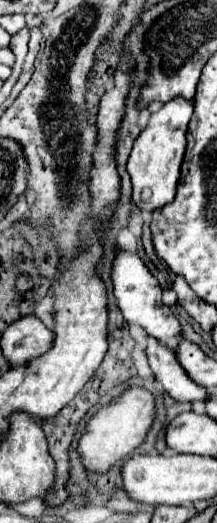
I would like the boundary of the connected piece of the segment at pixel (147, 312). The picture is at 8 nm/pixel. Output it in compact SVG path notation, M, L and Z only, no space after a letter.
M118 250L112 266L112 282L114 282L114 296L122 310L122 316L128 324L138 324L146 334L154 336L158 342L162 342L168 350L176 352L178 342L184 340L182 326L178 318L172 314L172 308L162 302L162 288L158 280L148 272L144 262L136 252Z

